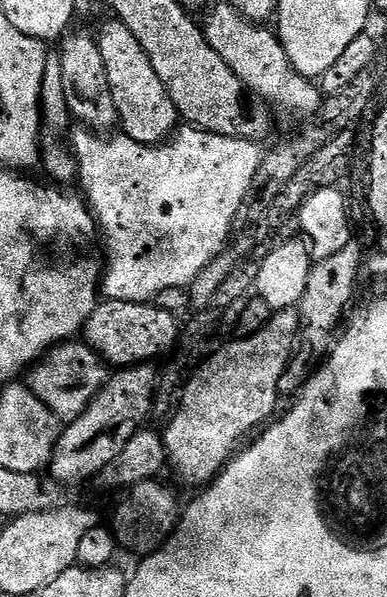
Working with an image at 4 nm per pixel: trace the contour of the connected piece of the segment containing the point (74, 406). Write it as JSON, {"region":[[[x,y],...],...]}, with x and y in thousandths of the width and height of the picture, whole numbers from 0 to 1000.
{"region":[[[194,568],[124,585],[78,625],[75,647],[85,662],[96,662],[106,675],[127,682],[137,695],[152,698],[163,709],[199,704],[230,682],[235,670],[276,643],[282,633],[282,618],[264,598],[227,576]]]}

